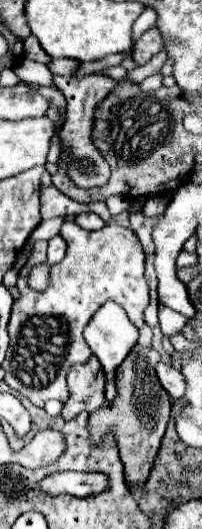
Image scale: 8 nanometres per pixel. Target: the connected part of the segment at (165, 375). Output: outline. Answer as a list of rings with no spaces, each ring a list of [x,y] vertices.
[[[160,363],[156,367],[156,373],[158,373],[158,379],[162,383],[162,387],[170,393],[172,399],[182,399],[184,395],[184,389],[186,389],[186,381],[184,381],[184,375],[180,371],[176,371],[172,365],[168,363]]]

